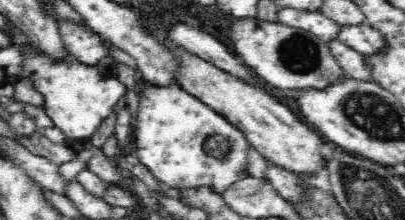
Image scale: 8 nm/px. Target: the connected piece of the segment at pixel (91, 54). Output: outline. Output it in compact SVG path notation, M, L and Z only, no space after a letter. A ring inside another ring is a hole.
M67 20L67 24L61 26L61 31L65 46L70 52L70 55L81 66L87 68L96 68L99 58L109 54L107 49L101 44L105 44L105 40L99 35L91 38L89 32L83 30L80 26L72 24Z

